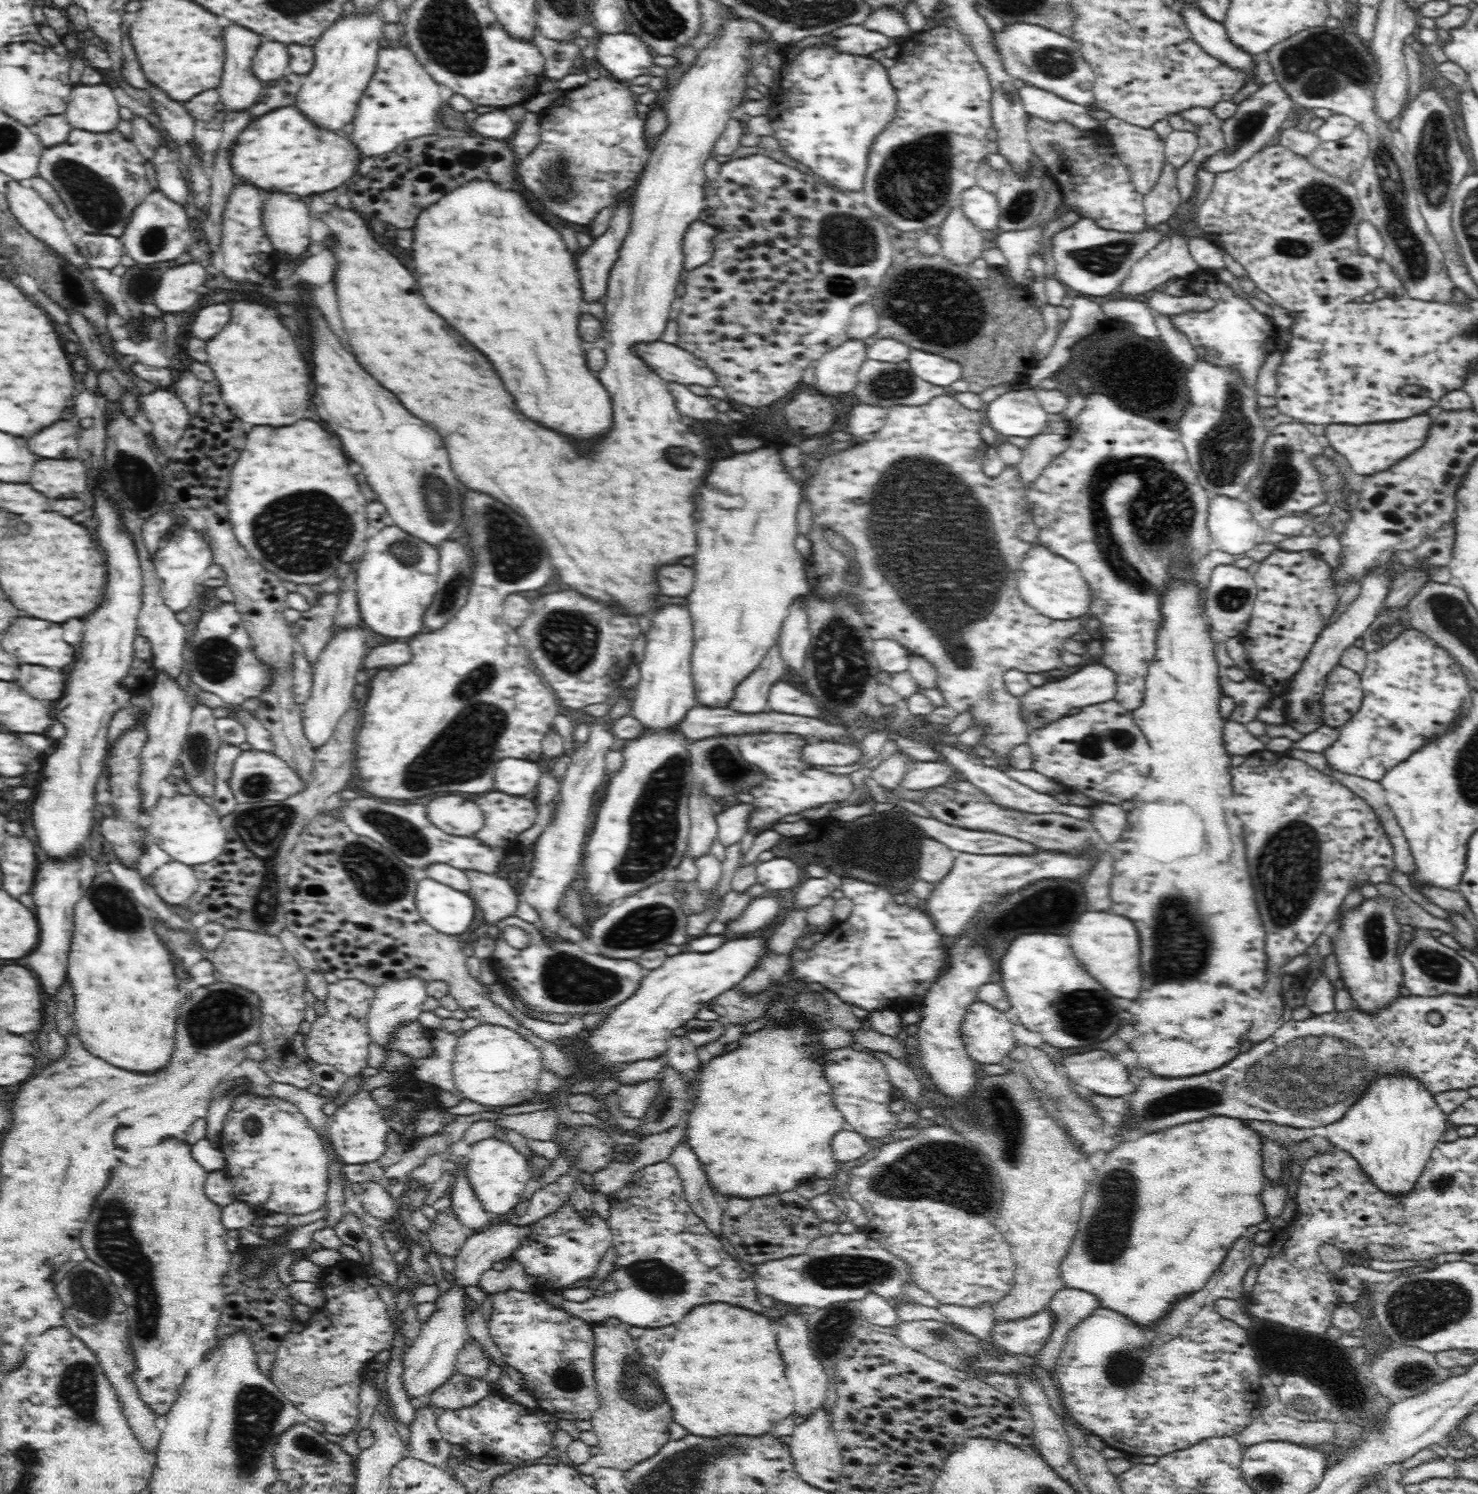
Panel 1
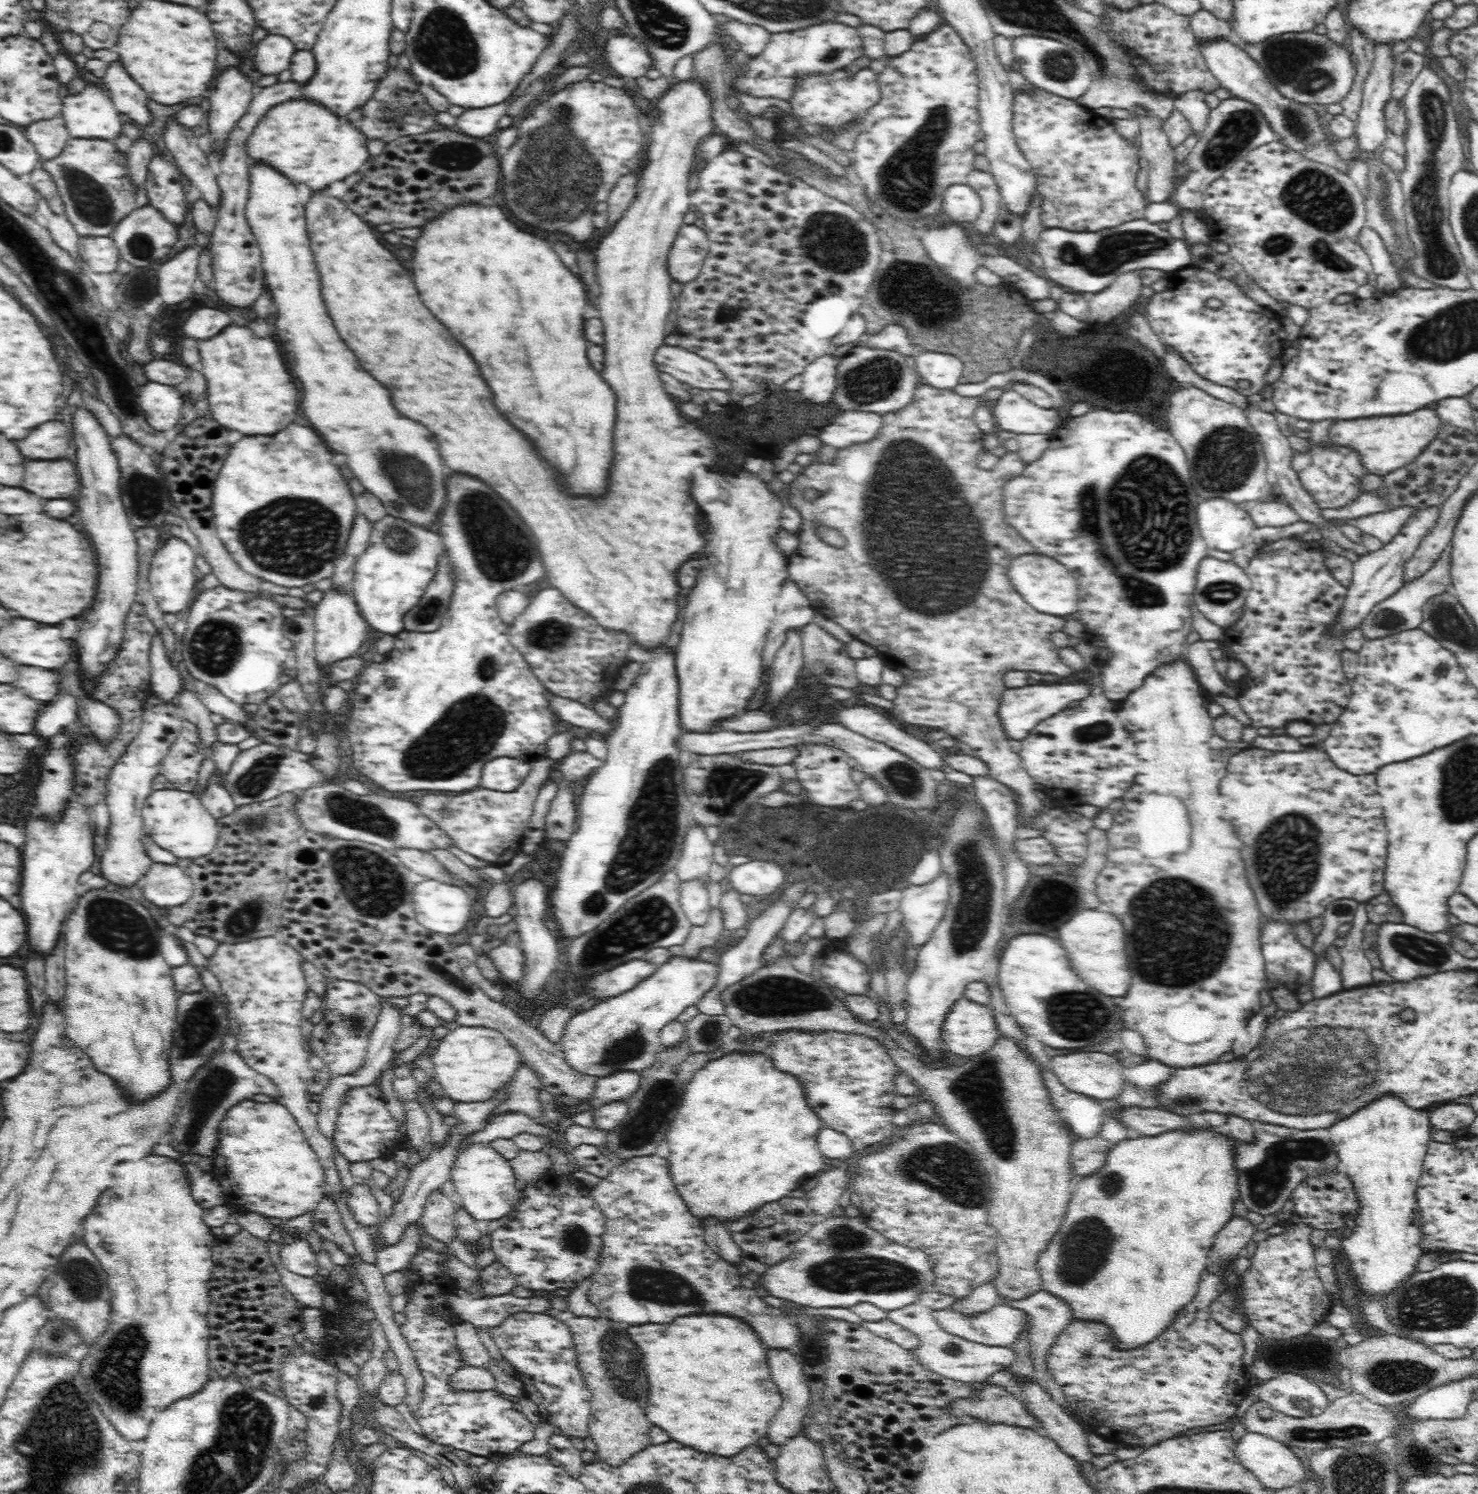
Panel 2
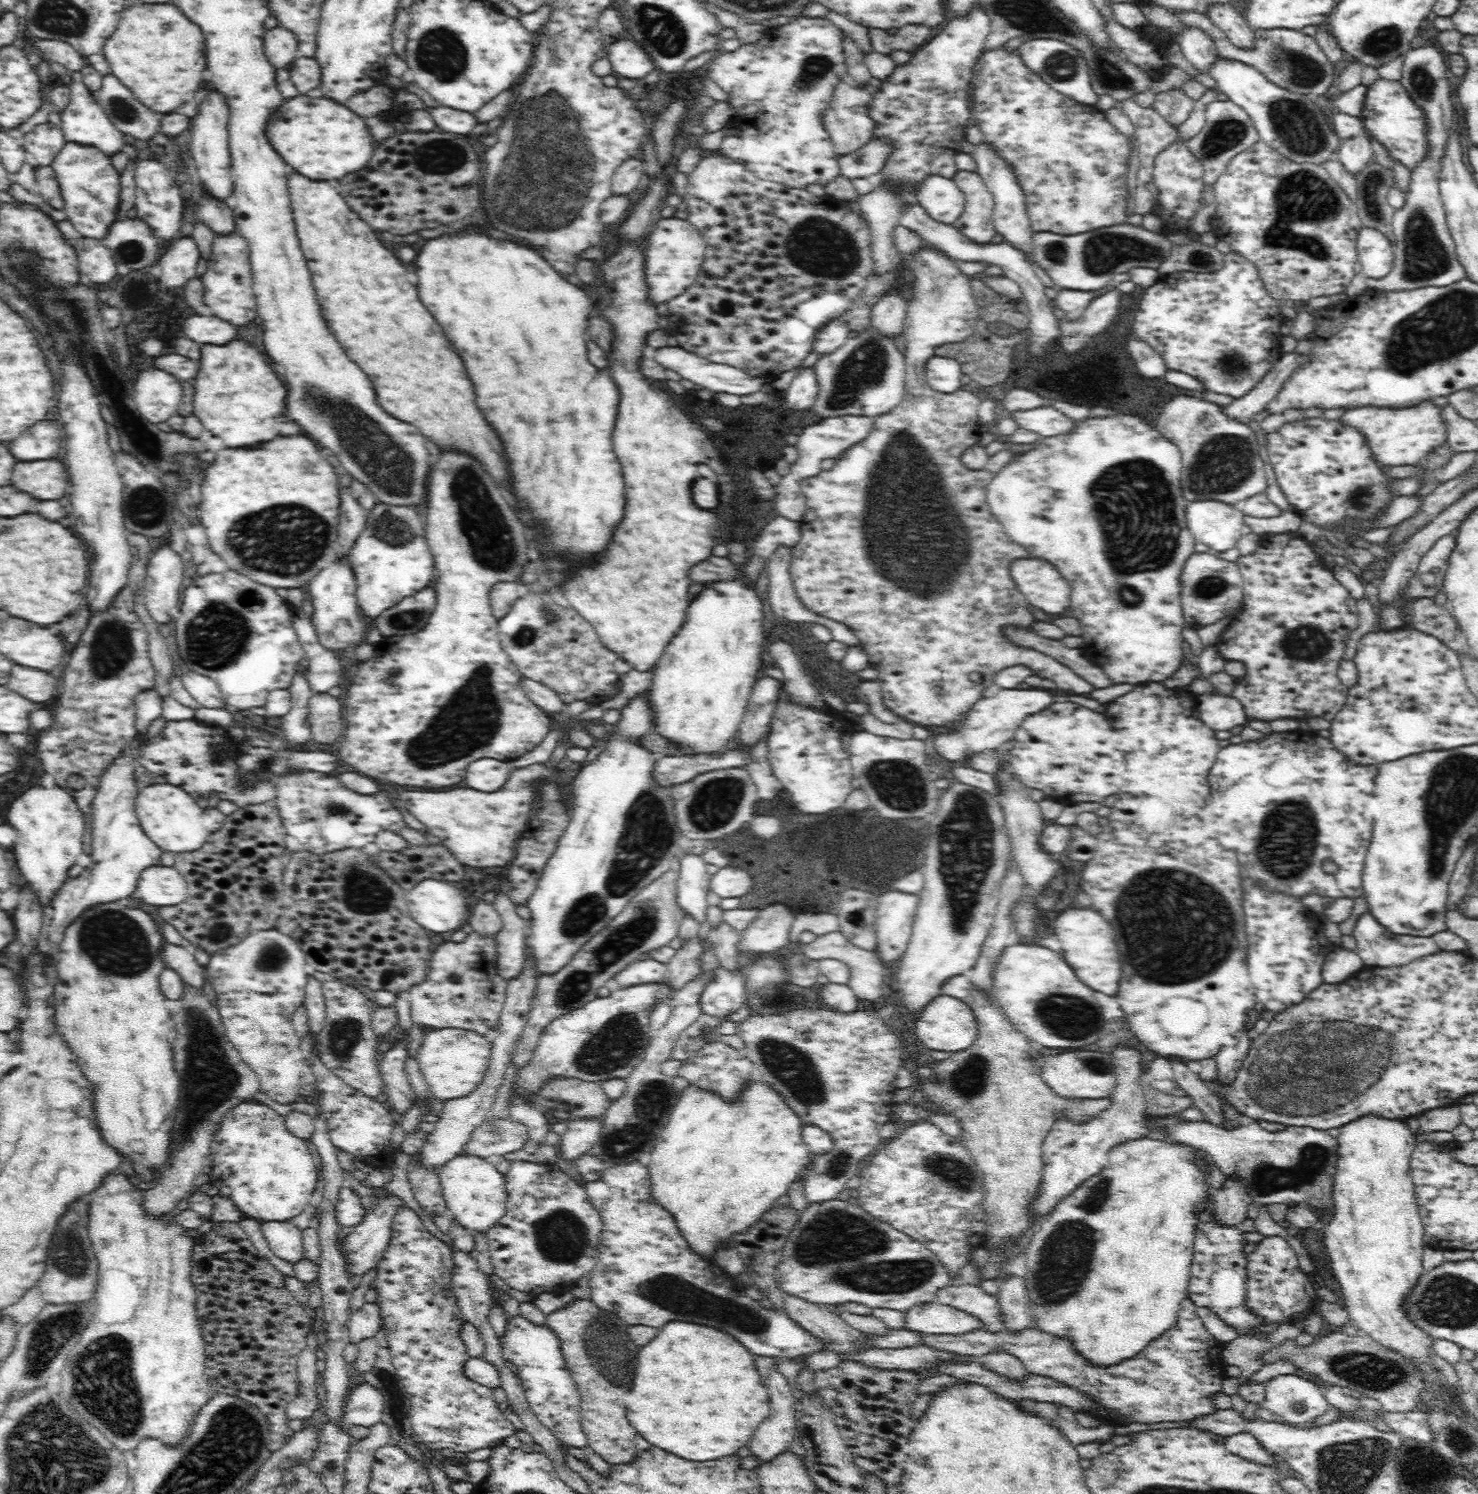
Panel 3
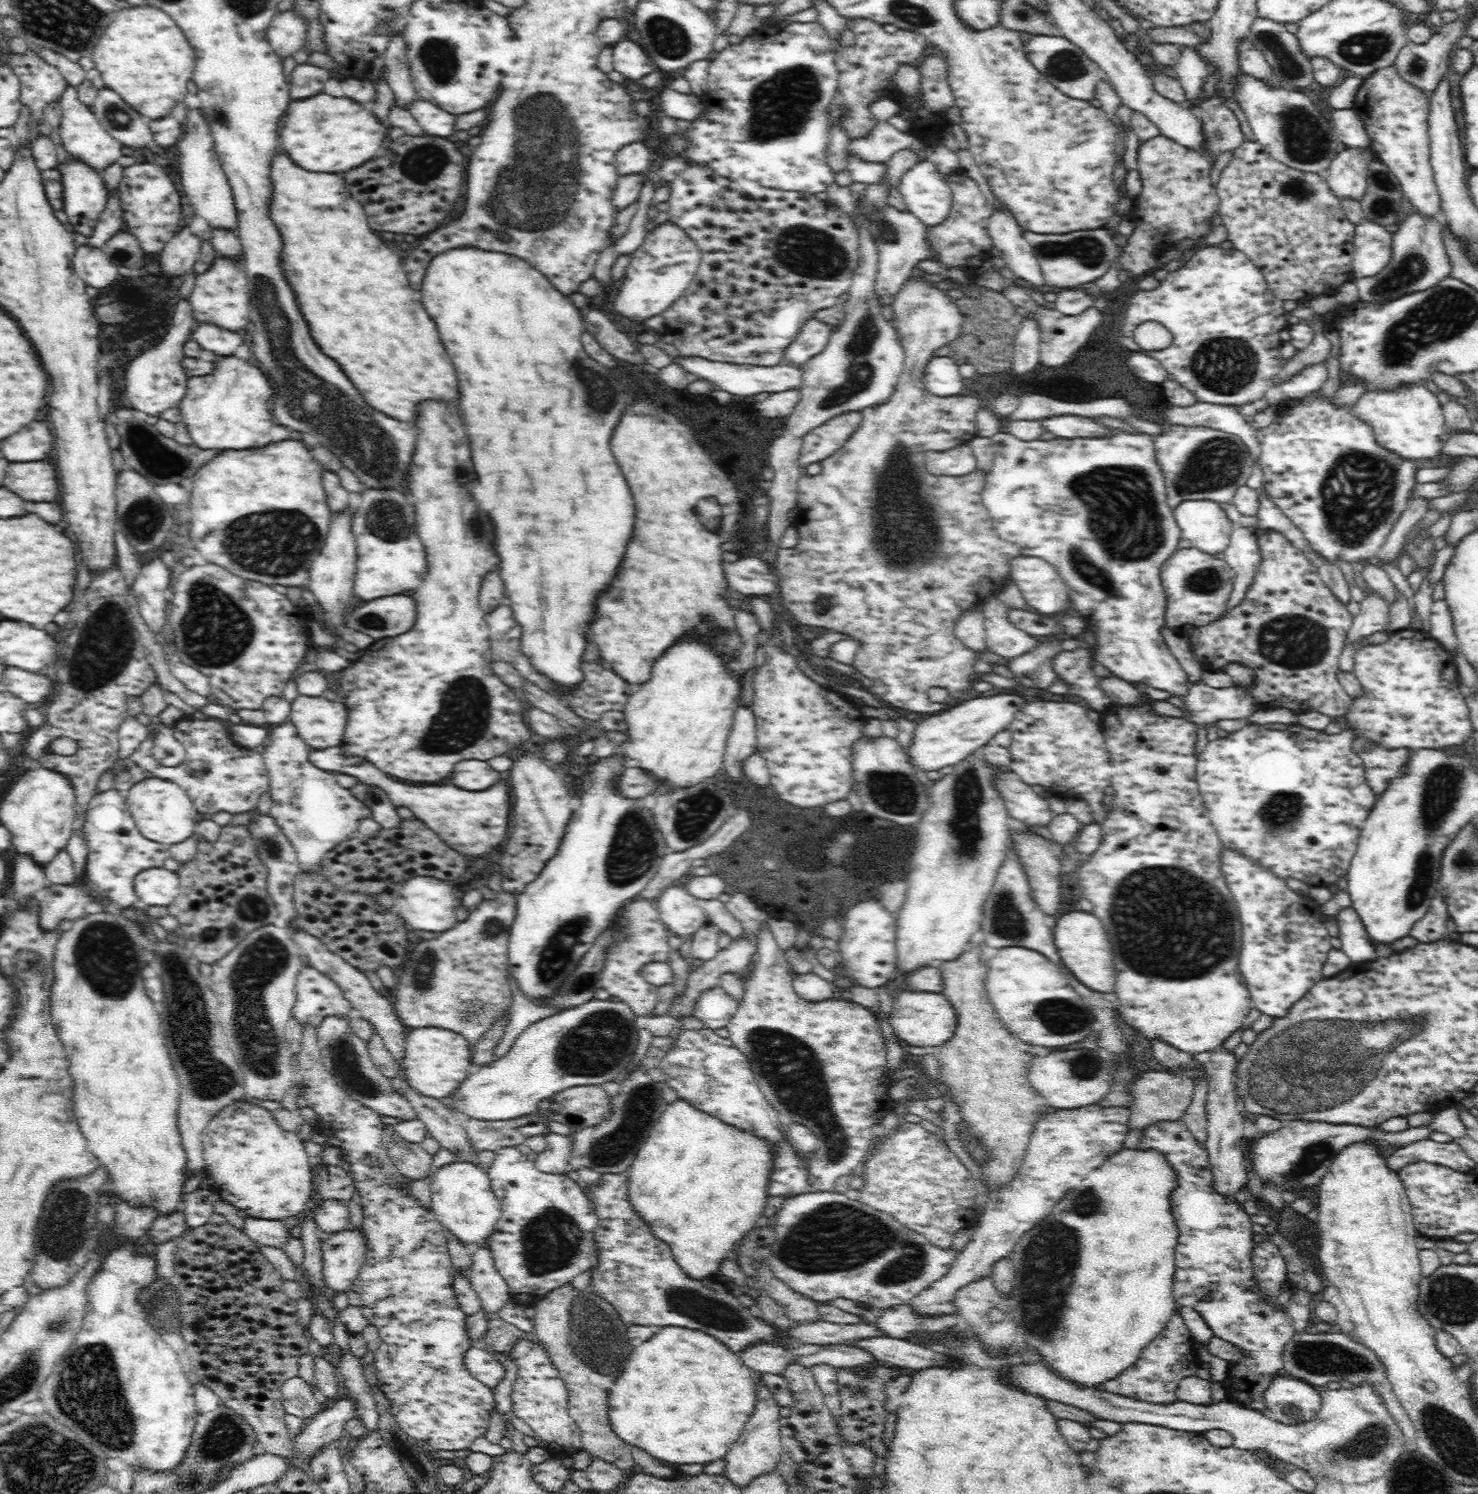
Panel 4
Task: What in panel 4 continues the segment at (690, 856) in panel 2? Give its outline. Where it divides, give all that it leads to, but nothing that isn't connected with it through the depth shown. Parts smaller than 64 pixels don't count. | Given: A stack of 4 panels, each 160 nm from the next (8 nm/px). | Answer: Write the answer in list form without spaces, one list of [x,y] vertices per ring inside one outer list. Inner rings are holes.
[[[685,879],[665,888],[655,903],[661,922],[670,928],[672,934],[682,937],[694,934],[706,916],[700,899],[687,892],[683,881]]]

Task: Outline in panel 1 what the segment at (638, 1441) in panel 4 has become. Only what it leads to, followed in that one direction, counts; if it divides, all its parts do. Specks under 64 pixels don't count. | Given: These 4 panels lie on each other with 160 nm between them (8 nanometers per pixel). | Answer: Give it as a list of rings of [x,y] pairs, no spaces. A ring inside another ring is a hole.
[[[716,1303],[694,1308],[694,1312],[686,1316],[686,1320],[677,1324],[648,1328],[654,1332],[646,1332],[646,1336],[642,1338],[634,1338],[634,1326],[631,1324],[624,1324],[621,1328],[631,1335],[633,1344],[645,1354],[642,1360],[654,1366],[658,1382],[670,1406],[674,1408],[674,1420],[692,1434],[716,1438],[722,1434],[766,1434],[776,1422],[793,1413],[794,1393],[790,1383],[786,1384],[786,1376],[782,1376],[784,1360],[778,1350],[775,1322],[776,1320],[768,1320],[754,1310],[730,1306],[728,1303]]]

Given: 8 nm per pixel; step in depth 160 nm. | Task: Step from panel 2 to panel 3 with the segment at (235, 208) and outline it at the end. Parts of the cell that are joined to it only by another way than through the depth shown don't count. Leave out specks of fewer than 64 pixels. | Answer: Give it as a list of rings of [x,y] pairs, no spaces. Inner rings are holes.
[[[237,230],[213,238],[208,265],[202,276],[205,290],[204,302],[214,310],[218,318],[236,326],[244,326],[258,316],[249,244],[241,234],[237,233]]]

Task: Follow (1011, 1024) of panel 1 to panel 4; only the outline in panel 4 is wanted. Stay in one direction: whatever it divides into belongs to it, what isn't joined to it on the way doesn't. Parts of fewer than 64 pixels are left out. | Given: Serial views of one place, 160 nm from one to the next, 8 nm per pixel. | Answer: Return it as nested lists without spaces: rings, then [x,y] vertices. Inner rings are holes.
[[[902,992],[894,1002],[892,1026],[900,1040],[912,1046],[937,1047],[955,1035],[958,1028],[958,1016],[954,1007],[943,994],[934,992]]]

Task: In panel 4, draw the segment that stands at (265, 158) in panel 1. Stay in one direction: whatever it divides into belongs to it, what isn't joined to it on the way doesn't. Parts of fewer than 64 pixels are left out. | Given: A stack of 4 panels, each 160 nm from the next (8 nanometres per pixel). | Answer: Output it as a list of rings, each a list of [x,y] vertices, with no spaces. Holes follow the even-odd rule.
[[[318,94],[308,100],[292,102],[286,108],[286,116],[282,118],[282,128],[280,128],[283,152],[296,164],[302,164],[302,168],[310,168],[310,172],[346,172],[358,168],[366,160],[372,160],[376,156],[384,136],[386,136],[386,128],[364,106],[348,98],[334,98],[328,94]]]

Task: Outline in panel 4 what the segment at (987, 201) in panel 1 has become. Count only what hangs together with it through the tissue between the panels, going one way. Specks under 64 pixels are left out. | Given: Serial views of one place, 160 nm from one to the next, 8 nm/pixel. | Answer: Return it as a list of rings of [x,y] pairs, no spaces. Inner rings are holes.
[[[920,161],[902,177],[898,186],[906,200],[909,212],[927,227],[946,220],[953,205],[953,192],[948,176],[936,169],[930,161]]]

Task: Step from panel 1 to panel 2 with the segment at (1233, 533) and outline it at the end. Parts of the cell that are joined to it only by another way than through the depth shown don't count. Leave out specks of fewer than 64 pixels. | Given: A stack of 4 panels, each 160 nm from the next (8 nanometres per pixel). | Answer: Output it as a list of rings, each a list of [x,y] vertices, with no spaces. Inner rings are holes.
[[[1225,498],[1200,500],[1195,510],[1200,535],[1209,549],[1238,552],[1258,528],[1249,512]]]

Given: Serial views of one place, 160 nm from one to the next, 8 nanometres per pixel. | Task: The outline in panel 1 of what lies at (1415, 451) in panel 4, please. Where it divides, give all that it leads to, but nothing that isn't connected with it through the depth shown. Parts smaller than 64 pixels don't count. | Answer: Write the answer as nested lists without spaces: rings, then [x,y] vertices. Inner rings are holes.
[[[1422,412],[1408,420],[1388,422],[1388,424],[1362,424],[1362,426],[1348,426],[1348,424],[1330,424],[1324,426],[1324,441],[1335,448],[1347,461],[1349,468],[1356,474],[1373,475],[1388,470],[1398,460],[1410,456],[1412,452],[1426,442],[1429,428],[1433,423],[1432,417]]]

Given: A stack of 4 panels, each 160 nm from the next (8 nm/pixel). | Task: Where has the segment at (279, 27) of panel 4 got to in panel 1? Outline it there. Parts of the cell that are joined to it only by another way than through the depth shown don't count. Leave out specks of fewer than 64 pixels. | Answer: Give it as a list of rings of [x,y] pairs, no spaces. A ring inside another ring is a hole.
[[[265,40],[252,60],[252,71],[262,82],[278,80],[289,72],[287,45],[282,42]]]

